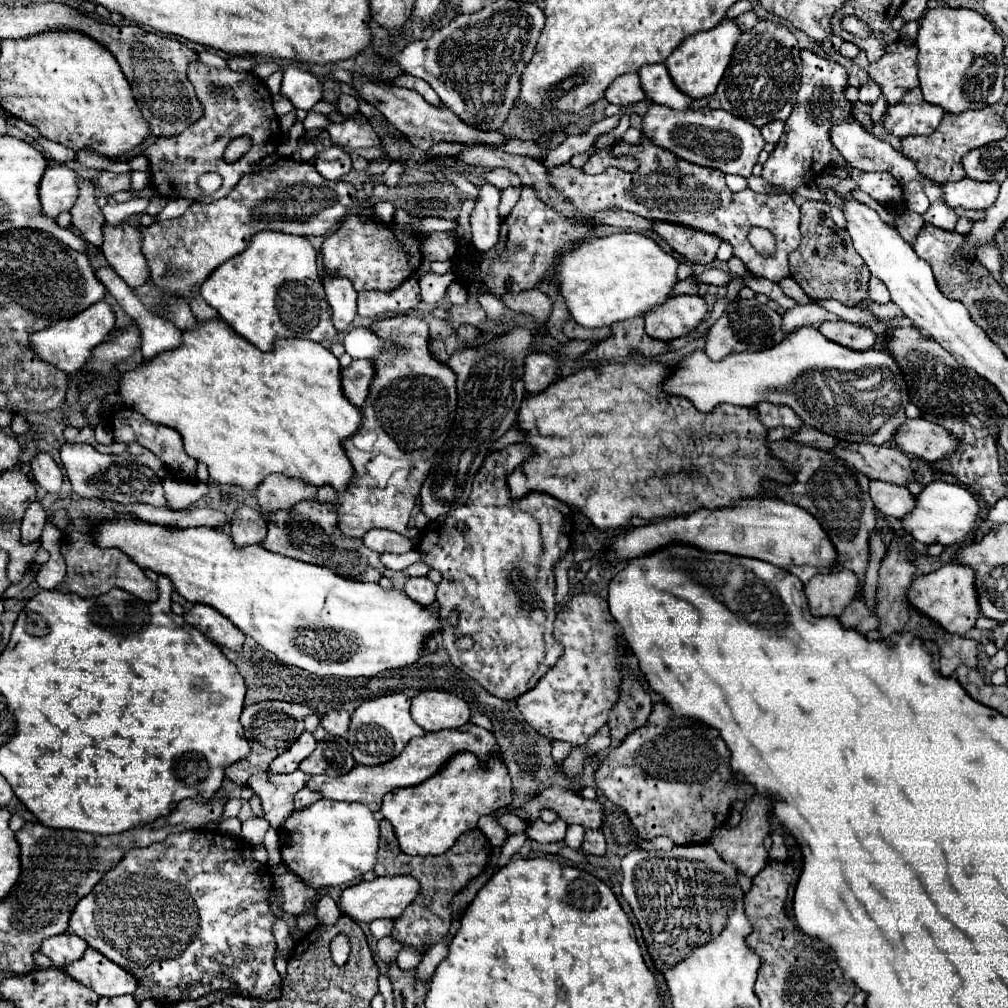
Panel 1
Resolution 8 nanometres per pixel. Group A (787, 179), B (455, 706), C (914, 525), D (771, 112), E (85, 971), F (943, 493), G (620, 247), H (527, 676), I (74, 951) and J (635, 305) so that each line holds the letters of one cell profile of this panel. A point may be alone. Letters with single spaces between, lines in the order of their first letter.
A
B
C F
D
E
G J
H
I

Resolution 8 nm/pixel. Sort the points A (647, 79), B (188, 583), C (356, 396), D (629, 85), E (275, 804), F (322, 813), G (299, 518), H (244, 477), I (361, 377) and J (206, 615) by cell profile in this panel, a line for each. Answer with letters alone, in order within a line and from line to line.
A
B
C I
D
E
F
G
H
J

